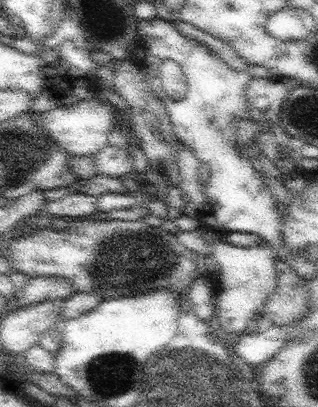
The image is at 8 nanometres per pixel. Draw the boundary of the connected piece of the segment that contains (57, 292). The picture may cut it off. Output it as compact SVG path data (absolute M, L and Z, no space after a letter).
M40 276L30 278L28 285L18 295L18 307L32 305L44 300L64 301L75 294L73 283L63 277Z

